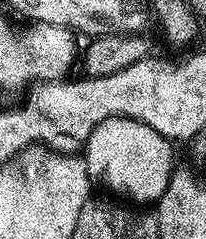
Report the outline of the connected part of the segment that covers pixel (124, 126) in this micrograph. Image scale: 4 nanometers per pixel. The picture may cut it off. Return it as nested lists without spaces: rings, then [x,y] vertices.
[[[110,117],[98,124],[91,133],[88,141],[84,145],[84,159],[87,164],[89,179],[93,183],[104,184],[110,191],[126,196],[129,201],[144,204],[140,202],[149,202],[154,204],[158,202],[169,184],[169,180],[174,169],[174,156],[172,154],[171,141],[162,137],[162,135],[149,125],[144,125],[140,121],[134,121],[133,118]]]

